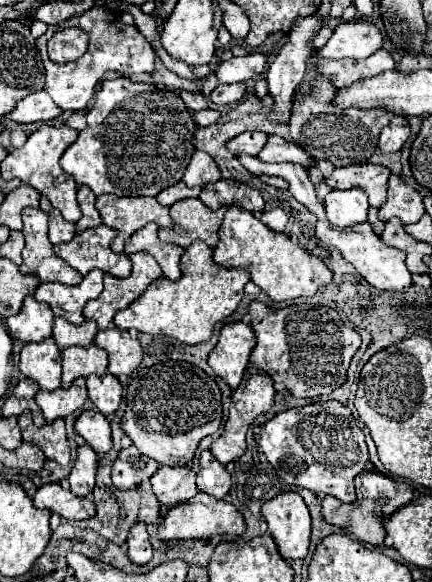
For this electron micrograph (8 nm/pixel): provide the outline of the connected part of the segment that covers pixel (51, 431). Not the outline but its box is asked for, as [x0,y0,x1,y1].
[19,411,69,465]

